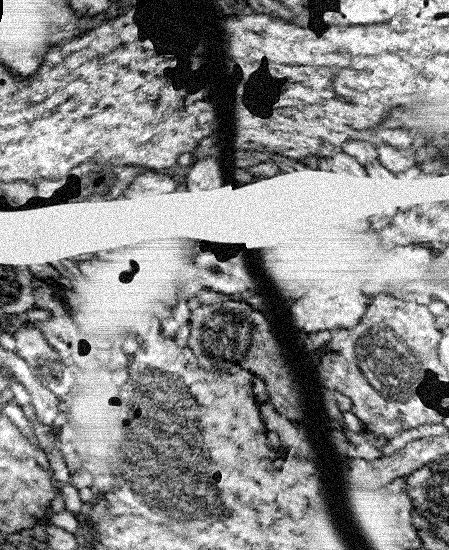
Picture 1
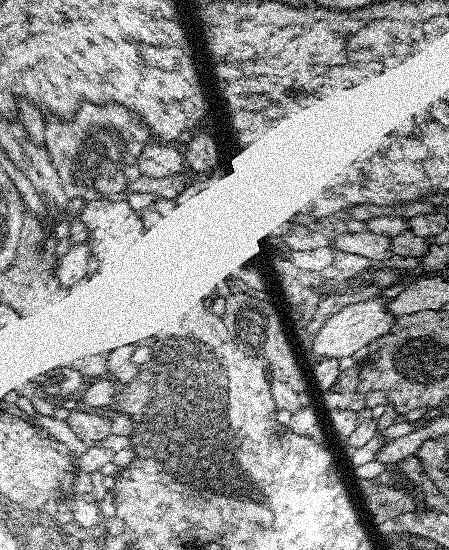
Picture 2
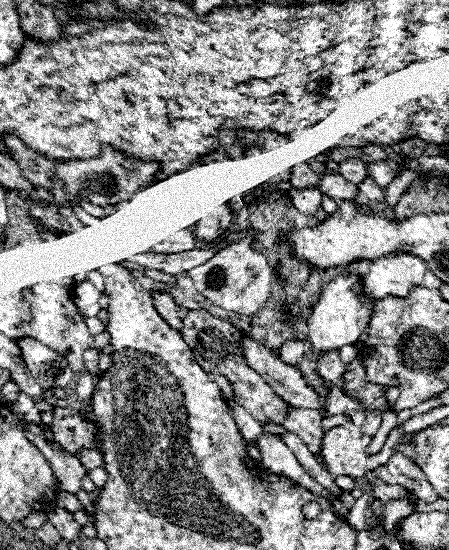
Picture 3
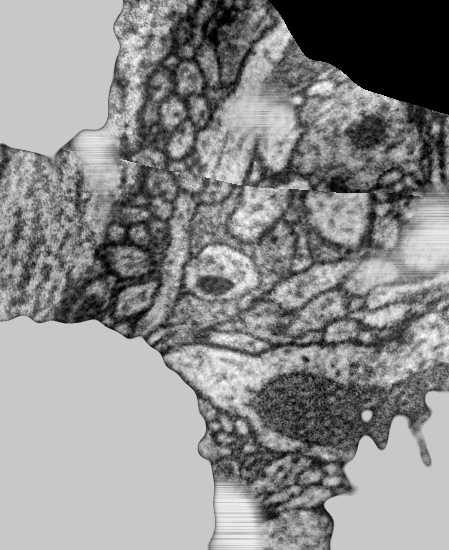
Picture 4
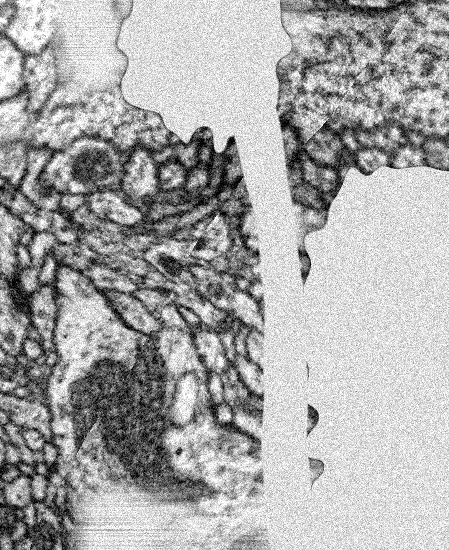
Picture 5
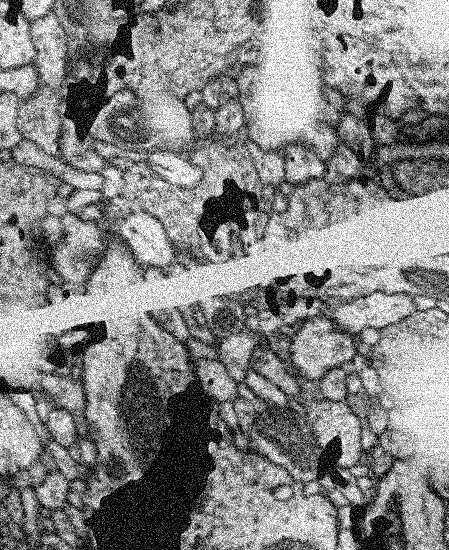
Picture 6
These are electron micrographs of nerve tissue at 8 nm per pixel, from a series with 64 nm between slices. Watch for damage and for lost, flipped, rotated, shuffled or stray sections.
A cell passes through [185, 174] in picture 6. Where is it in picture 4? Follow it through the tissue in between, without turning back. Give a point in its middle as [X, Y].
[134, 298]

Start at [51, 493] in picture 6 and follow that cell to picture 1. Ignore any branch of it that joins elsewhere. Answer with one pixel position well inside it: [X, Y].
[62, 543]

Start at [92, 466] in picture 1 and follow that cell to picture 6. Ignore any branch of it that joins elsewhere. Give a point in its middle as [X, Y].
[60, 424]

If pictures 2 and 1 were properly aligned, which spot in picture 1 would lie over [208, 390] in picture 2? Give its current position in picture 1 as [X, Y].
[176, 423]

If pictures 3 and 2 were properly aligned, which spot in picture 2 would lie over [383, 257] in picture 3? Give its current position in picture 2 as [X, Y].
[402, 290]

